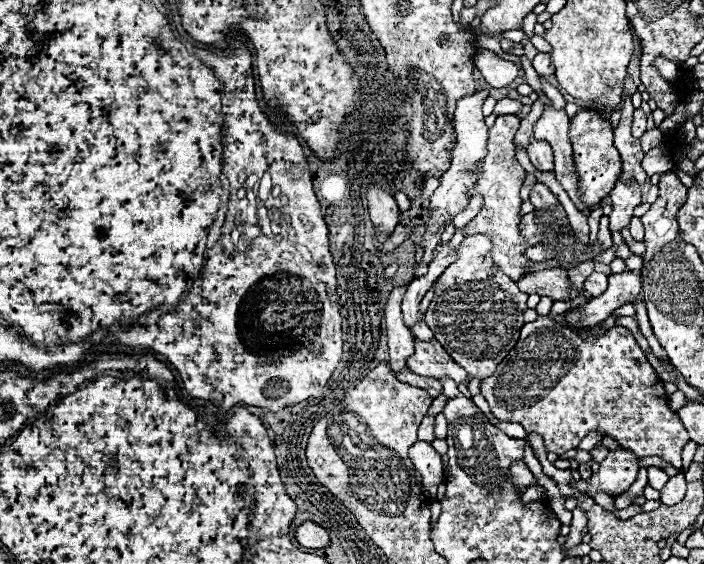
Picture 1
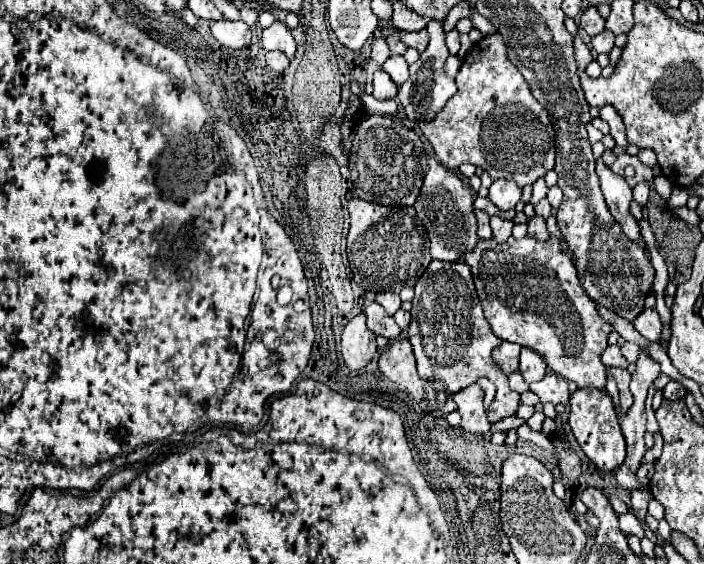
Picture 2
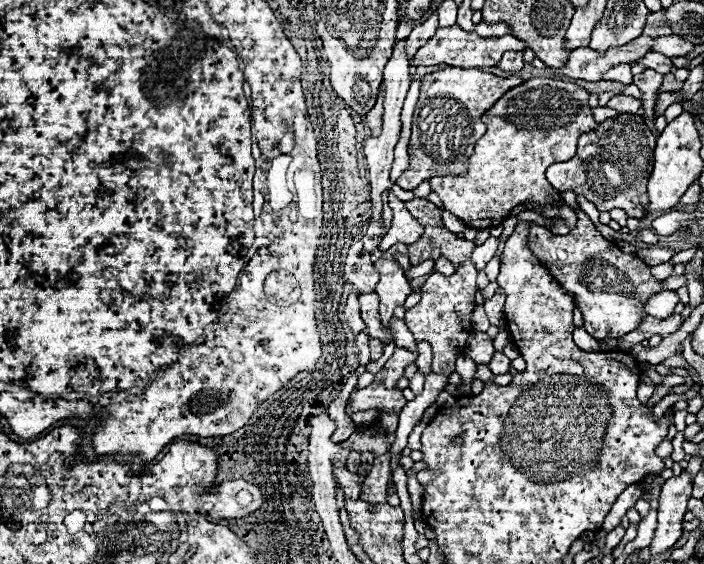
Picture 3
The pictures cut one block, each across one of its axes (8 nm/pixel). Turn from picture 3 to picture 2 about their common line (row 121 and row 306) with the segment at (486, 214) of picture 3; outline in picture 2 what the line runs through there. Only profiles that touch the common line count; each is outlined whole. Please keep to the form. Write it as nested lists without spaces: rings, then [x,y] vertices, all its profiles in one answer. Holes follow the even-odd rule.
[[[510,236],[504,244],[498,244],[496,240],[480,240],[476,248],[462,254],[460,260],[464,260],[472,268],[476,292],[484,302],[484,312],[488,316],[492,332],[498,338],[540,352],[546,358],[548,368],[582,388],[606,388],[606,366],[600,360],[600,354],[606,348],[612,326],[598,316],[596,304],[584,294],[584,288],[580,286],[576,266],[572,266],[572,260],[560,250],[556,238],[550,238],[548,242],[538,242],[530,236],[522,240]]]

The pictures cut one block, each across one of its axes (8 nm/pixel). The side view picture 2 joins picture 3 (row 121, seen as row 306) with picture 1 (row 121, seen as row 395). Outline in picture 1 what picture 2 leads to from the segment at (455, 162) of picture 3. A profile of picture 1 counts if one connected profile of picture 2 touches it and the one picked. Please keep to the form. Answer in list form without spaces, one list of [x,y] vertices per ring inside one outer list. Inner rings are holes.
[[[498,116],[496,124],[489,128],[488,154],[480,162],[480,176],[478,176],[474,188],[470,188],[470,196],[480,194],[484,202],[482,202],[478,216],[468,226],[462,228],[466,232],[466,236],[472,236],[472,234],[490,236],[490,240],[492,240],[490,256],[502,272],[512,276],[512,280],[520,280],[528,272],[528,266],[526,266],[528,258],[524,256],[524,248],[528,244],[522,242],[520,232],[518,232],[518,224],[520,224],[518,210],[522,206],[518,192],[526,178],[524,168],[514,158],[514,148],[516,148],[514,136],[516,136],[518,126],[520,126],[520,122],[514,116]]]

